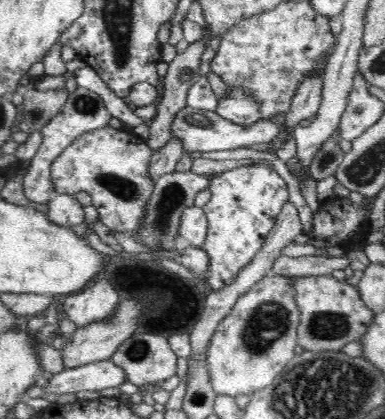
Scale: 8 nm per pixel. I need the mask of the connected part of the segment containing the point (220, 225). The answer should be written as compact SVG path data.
M265 165L239 167L225 171L213 183L209 181L209 191L213 191L211 201L205 205L207 216L207 237L203 243L205 255L209 256L209 269L206 276L207 286L211 291L219 291L232 285L239 274L239 269L247 265L261 249L281 207L289 199L287 183L275 171Z

